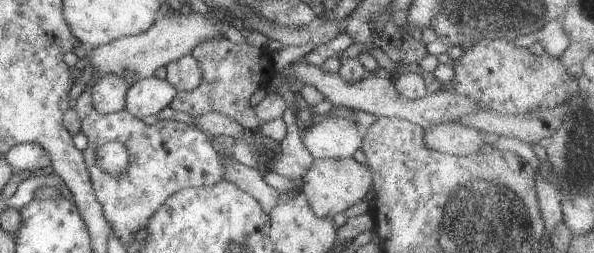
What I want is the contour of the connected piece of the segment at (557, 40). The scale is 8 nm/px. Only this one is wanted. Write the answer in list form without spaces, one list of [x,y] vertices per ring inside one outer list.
[[[552,19],[542,28],[528,34],[514,38],[513,43],[517,47],[528,47],[533,42],[540,42],[544,52],[551,57],[558,57],[559,54],[571,43],[564,34],[563,28],[558,19]]]

